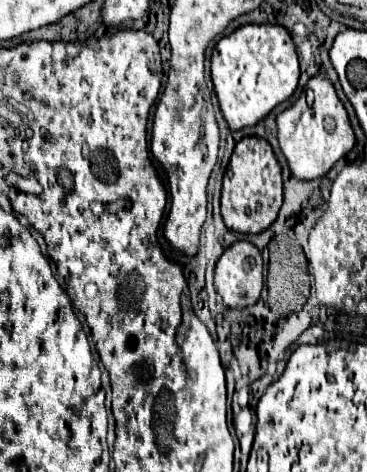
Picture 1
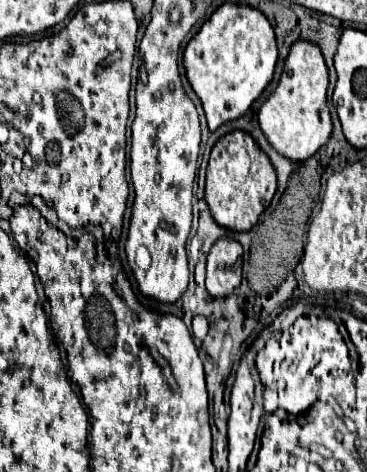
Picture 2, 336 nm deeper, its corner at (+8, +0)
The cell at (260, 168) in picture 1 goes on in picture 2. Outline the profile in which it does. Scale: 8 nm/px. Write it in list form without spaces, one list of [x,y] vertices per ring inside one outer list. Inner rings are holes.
[[[244,130],[222,136],[212,148],[206,170],[206,202],[214,220],[232,230],[250,230],[276,192],[276,172],[268,156]]]

